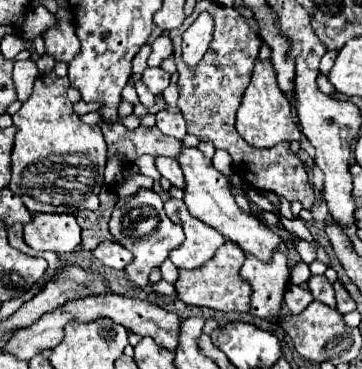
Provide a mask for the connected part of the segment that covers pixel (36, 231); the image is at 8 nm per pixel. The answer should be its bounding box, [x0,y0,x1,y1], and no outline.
[24,215,80,253]

